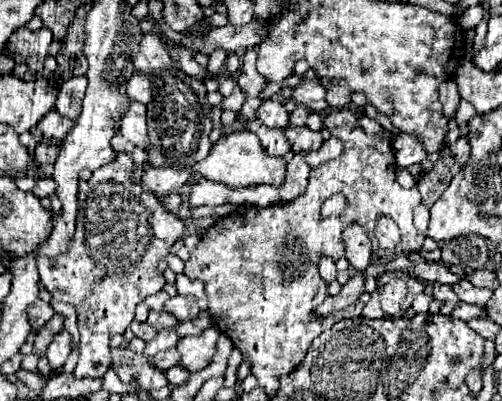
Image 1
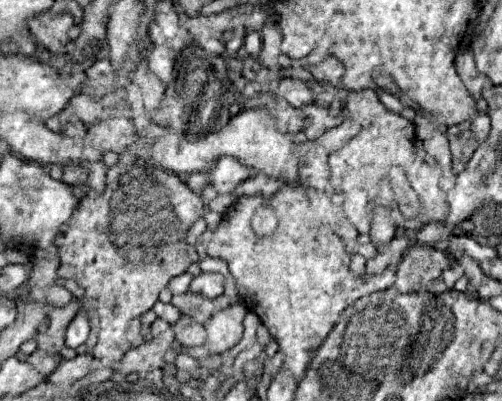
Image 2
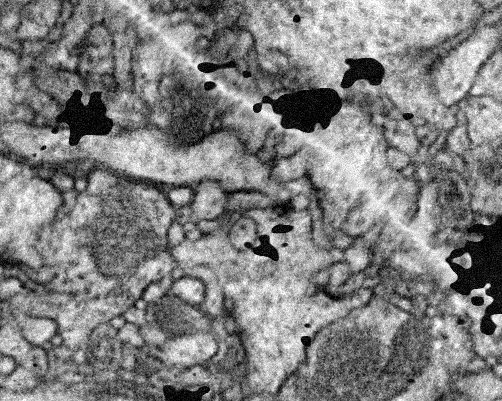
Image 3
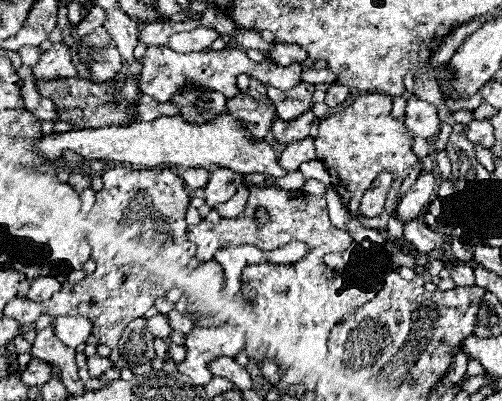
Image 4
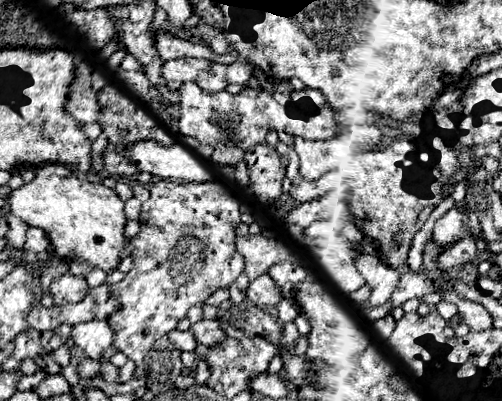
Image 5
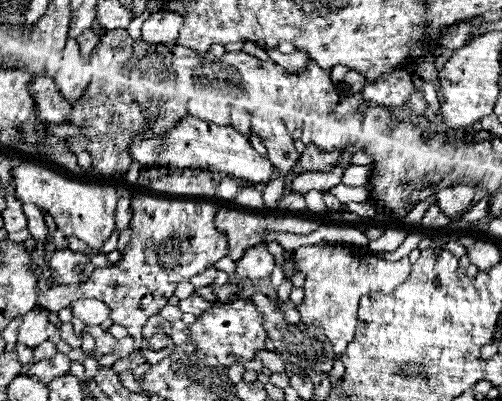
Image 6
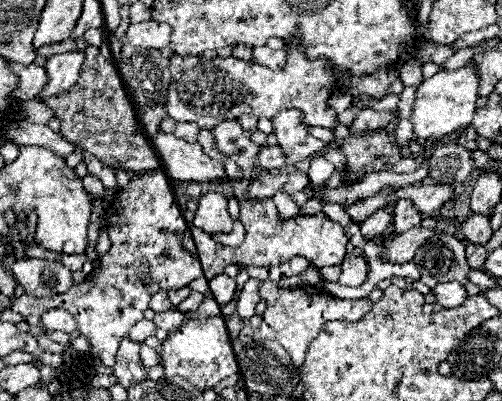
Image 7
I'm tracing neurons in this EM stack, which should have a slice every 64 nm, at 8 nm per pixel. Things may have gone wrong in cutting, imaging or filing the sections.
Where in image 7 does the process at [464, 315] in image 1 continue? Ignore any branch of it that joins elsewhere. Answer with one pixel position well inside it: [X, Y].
[450, 295]

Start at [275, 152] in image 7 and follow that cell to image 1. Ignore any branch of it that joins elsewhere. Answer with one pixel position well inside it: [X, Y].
[302, 140]

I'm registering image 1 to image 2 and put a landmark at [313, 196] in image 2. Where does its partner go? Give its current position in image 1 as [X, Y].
[292, 221]

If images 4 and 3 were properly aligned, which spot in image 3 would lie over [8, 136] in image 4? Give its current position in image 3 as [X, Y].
[1, 127]

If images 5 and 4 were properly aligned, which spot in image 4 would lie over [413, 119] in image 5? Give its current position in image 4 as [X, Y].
[388, 80]

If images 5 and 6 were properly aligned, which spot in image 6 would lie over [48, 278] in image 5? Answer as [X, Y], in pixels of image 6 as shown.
[50, 257]

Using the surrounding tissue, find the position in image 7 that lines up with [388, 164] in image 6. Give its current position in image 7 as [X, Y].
[353, 163]

